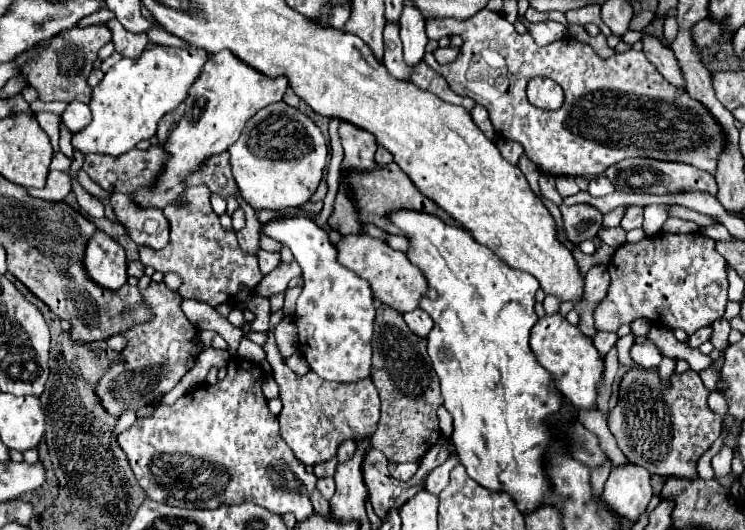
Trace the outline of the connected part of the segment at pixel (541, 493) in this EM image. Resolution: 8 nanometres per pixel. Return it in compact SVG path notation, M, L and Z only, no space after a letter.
M397 209L387 219L405 233L409 241L407 259L429 279L429 289L437 291L435 299L429 299L427 295L421 297L419 307L427 311L435 323L427 335L427 347L433 369L439 375L445 409L453 417L451 441L459 461L465 465L469 477L483 487L509 493L523 513L557 501L543 475L543 457L553 441L553 431L545 419L547 415L557 413L563 401L553 381L549 381L549 373L537 363L529 347L531 329L537 323L533 307L539 281L525 271L509 269L491 249L479 245L467 229L447 225L437 215Z

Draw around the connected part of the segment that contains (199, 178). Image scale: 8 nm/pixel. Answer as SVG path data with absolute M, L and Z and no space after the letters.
M223 151L219 155L211 155L205 159L195 173L187 175L187 187L195 185L205 185L211 193L223 197L223 199L239 199L239 187L231 175L231 165L229 165L229 153Z

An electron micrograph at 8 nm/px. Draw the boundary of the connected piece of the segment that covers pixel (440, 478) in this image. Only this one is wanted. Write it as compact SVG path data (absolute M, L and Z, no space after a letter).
M449 457L443 465L439 465L437 469L433 469L425 481L425 489L433 495L439 495L443 491L443 487L447 487L449 483L449 471L457 465L457 457Z

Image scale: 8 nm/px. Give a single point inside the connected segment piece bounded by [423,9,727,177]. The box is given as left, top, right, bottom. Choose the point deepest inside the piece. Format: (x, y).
(616, 108)

